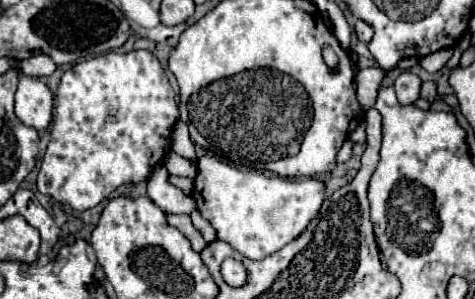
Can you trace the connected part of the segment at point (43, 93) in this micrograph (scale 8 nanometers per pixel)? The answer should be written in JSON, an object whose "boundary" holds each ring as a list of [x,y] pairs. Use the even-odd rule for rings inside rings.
{"boundary":[[[22,75],[16,91],[16,117],[38,131],[52,119],[52,91],[36,77]]]}

